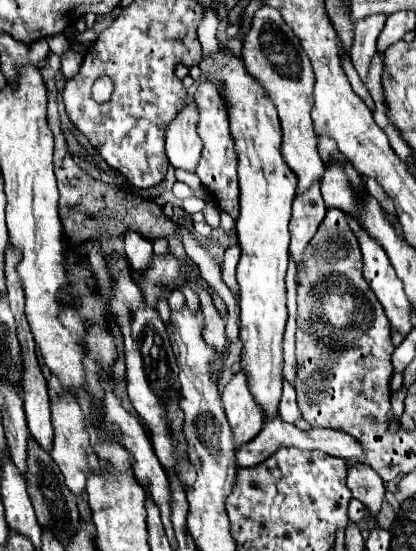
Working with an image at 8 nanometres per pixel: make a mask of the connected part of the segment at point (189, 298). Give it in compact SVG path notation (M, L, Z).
M183 285L177 290L180 290L186 298L186 305L192 312L197 312L200 309L200 300L196 293L190 287Z

